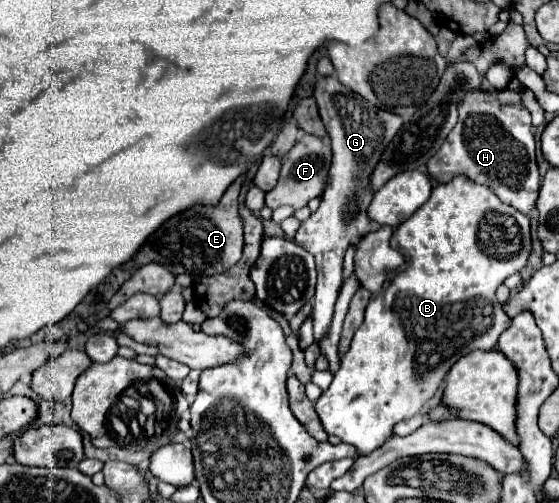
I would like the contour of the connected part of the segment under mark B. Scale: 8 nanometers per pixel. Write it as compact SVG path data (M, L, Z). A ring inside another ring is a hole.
M454 177L450 183L438 185L430 201L394 231L392 245L406 257L406 265L370 299L364 323L356 331L348 353L342 357L340 371L316 401L316 413L326 433L338 435L342 441L354 445L360 455L370 455L382 447L392 437L396 423L420 413L462 355L474 349L492 349L500 333L510 327L510 317L502 311L494 293L506 277L518 273L528 261L532 249L530 219L502 203L488 187L466 177Z

